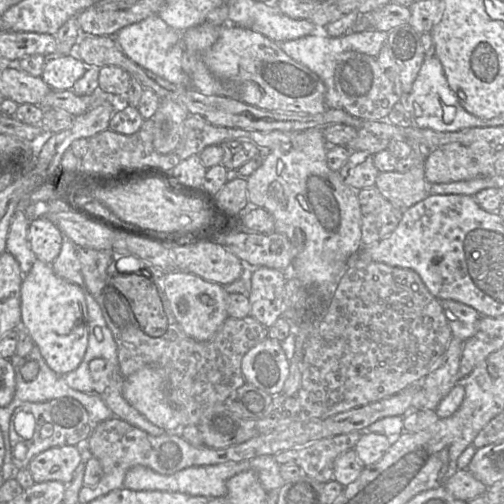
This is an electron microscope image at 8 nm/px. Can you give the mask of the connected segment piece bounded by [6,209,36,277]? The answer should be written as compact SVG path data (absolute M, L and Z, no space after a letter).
M17 209L11 219L6 240L6 251L11 253L19 263L23 277L30 272L36 260L27 239L29 223L30 220L26 217L23 209Z

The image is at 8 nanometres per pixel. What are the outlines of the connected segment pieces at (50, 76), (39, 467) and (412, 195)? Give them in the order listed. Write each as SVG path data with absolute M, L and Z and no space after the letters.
M74 53L56 55L47 57L41 77L52 90L71 90L86 69L85 63Z
M81 446L53 447L36 455L27 469L35 483L59 481L67 485L72 481L74 471L82 461Z
M425 160L405 173L380 172L375 186L387 200L404 212L430 195L431 183L425 177Z

